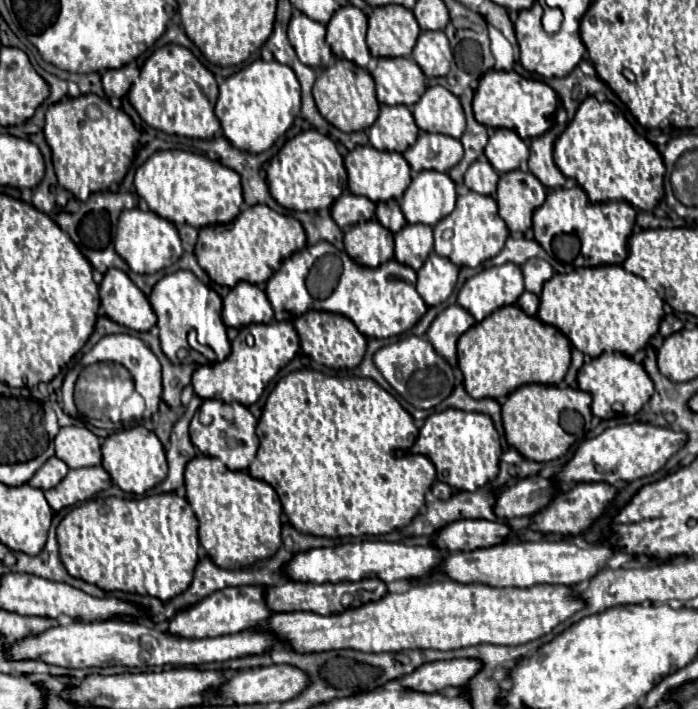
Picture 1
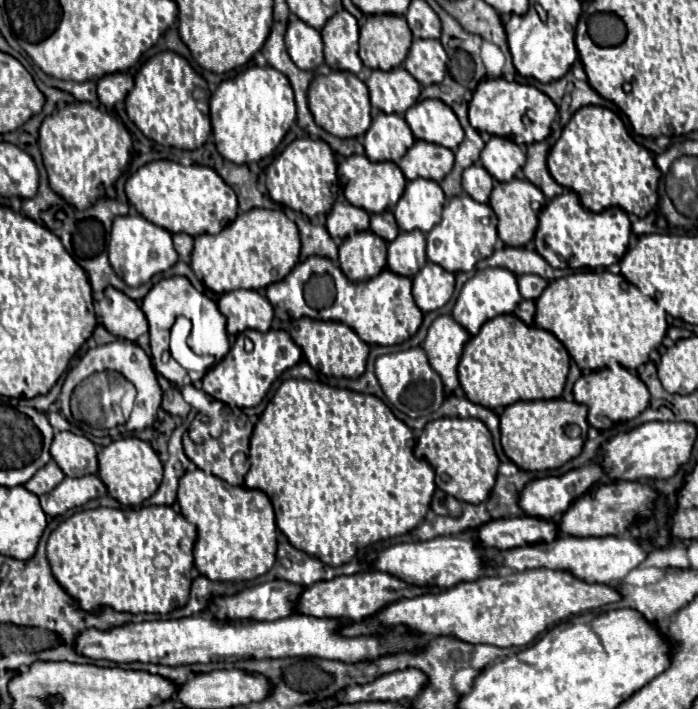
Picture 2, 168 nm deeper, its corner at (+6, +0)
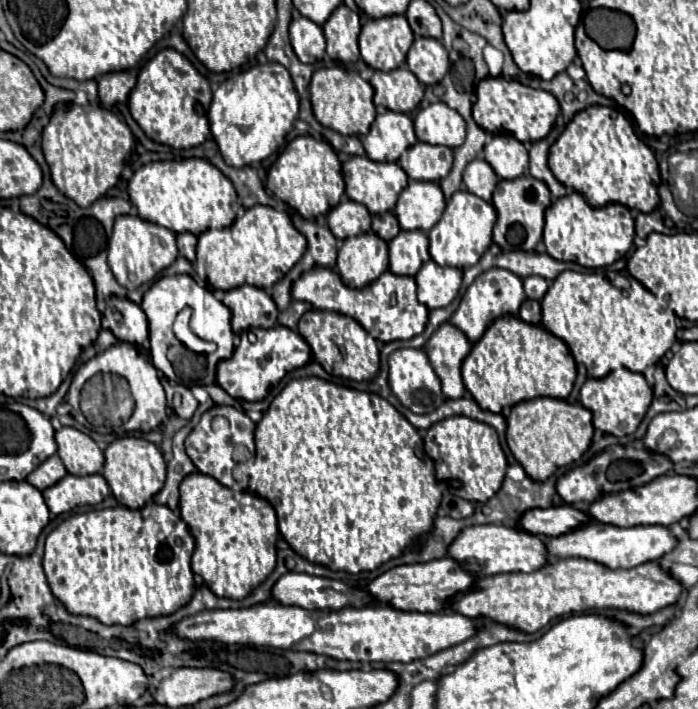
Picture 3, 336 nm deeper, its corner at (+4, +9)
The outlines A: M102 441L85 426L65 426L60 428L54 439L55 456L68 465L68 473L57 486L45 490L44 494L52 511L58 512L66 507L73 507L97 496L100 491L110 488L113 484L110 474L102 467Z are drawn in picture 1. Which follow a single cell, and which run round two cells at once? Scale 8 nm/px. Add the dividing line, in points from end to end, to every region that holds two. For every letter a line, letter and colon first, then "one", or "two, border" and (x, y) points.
A: two, border (100, 465), (88, 465), (69, 469)

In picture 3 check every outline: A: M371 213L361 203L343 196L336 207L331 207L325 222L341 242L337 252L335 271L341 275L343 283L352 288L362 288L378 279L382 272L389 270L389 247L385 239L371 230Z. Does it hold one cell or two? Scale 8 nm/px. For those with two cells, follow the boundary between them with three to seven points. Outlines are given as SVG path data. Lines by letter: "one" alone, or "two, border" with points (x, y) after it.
A: two, border (371, 230), (348, 236), (341, 242)

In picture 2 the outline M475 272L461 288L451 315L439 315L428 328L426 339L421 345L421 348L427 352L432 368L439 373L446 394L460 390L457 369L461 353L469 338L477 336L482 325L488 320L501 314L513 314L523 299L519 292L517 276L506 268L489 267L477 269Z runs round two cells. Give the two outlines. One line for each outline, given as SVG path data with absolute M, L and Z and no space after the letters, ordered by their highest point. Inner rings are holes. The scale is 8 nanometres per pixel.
M489 267L477 269L475 272L461 288L451 312L457 324L460 324L471 337L477 336L482 325L488 320L492 320L492 318L501 314L513 314L514 309L523 299L519 292L517 276L506 268Z
M439 315L422 342L421 348L427 352L432 368L439 373L446 394L460 390L457 369L470 337L452 315Z

